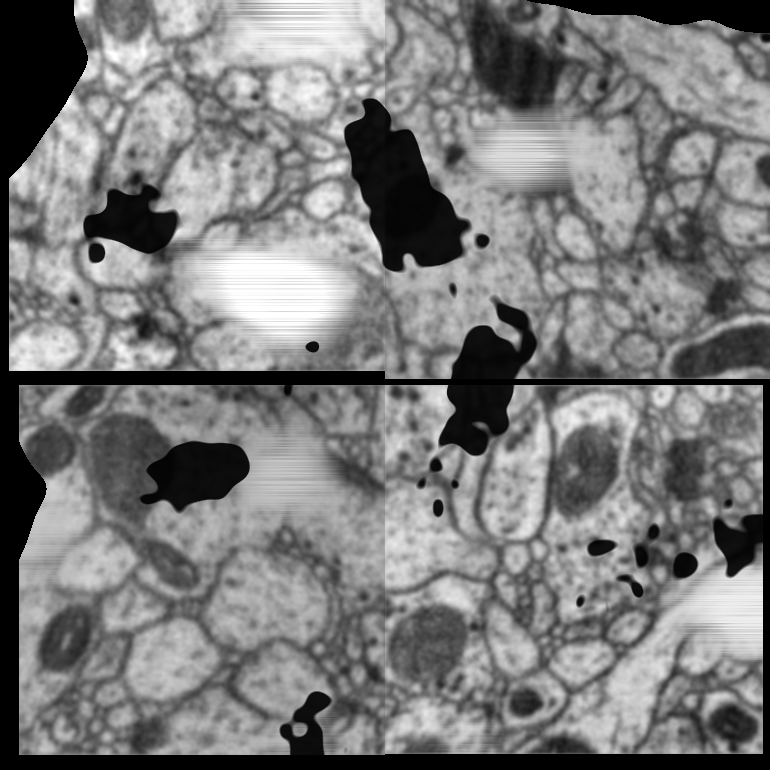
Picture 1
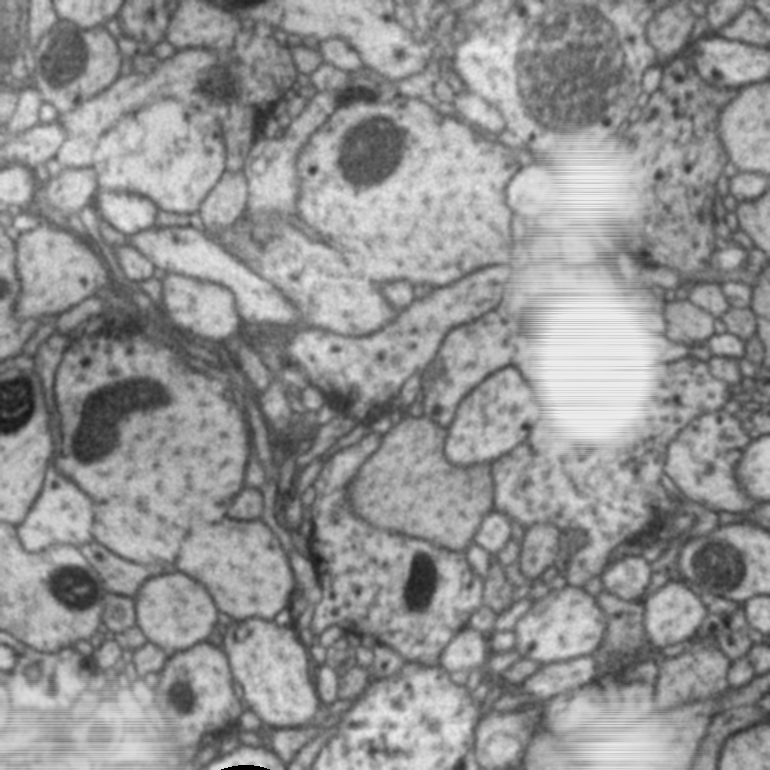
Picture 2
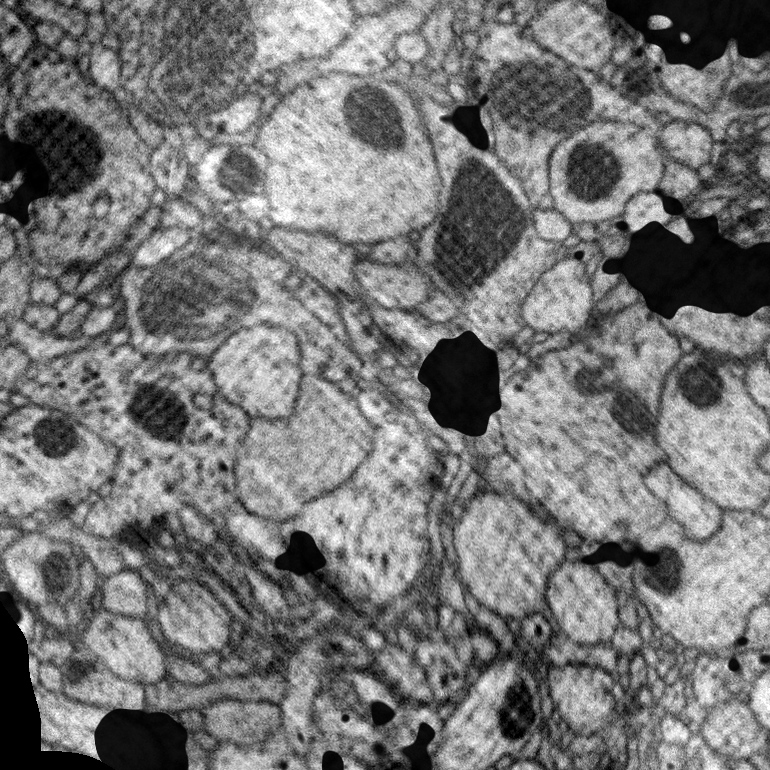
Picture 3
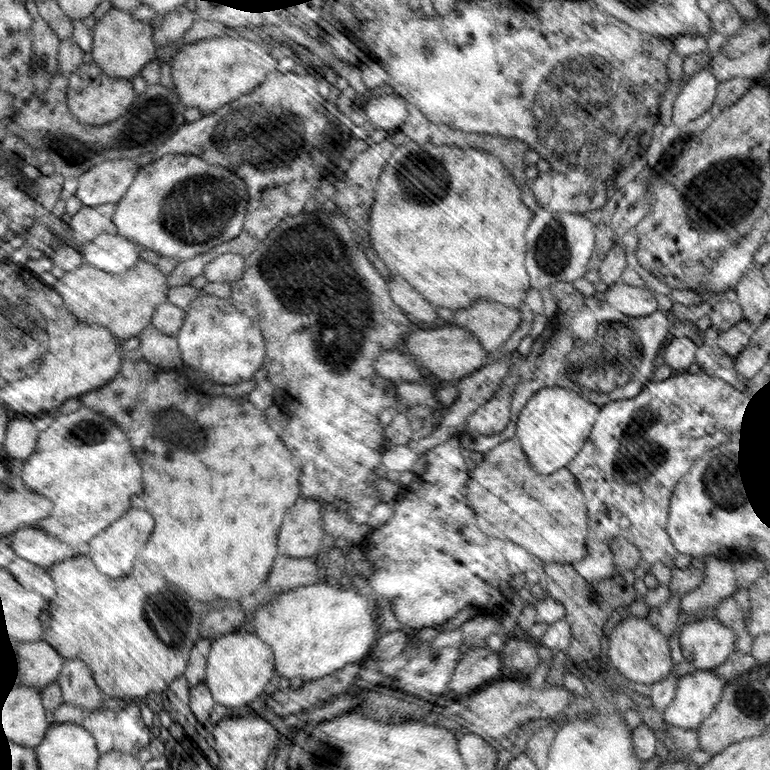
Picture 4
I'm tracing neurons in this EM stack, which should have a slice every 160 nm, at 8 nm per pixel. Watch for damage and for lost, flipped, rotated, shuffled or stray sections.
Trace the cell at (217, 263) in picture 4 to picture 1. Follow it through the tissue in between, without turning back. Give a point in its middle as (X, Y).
(326, 200)

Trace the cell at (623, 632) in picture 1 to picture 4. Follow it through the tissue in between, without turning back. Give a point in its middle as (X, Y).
(702, 646)

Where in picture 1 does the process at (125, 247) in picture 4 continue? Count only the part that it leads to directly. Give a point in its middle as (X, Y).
(226, 236)

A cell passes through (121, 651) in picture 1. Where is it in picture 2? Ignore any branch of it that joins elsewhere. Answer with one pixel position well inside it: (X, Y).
(120, 615)

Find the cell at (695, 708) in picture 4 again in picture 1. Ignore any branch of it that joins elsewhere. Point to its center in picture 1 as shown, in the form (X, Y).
(703, 649)

